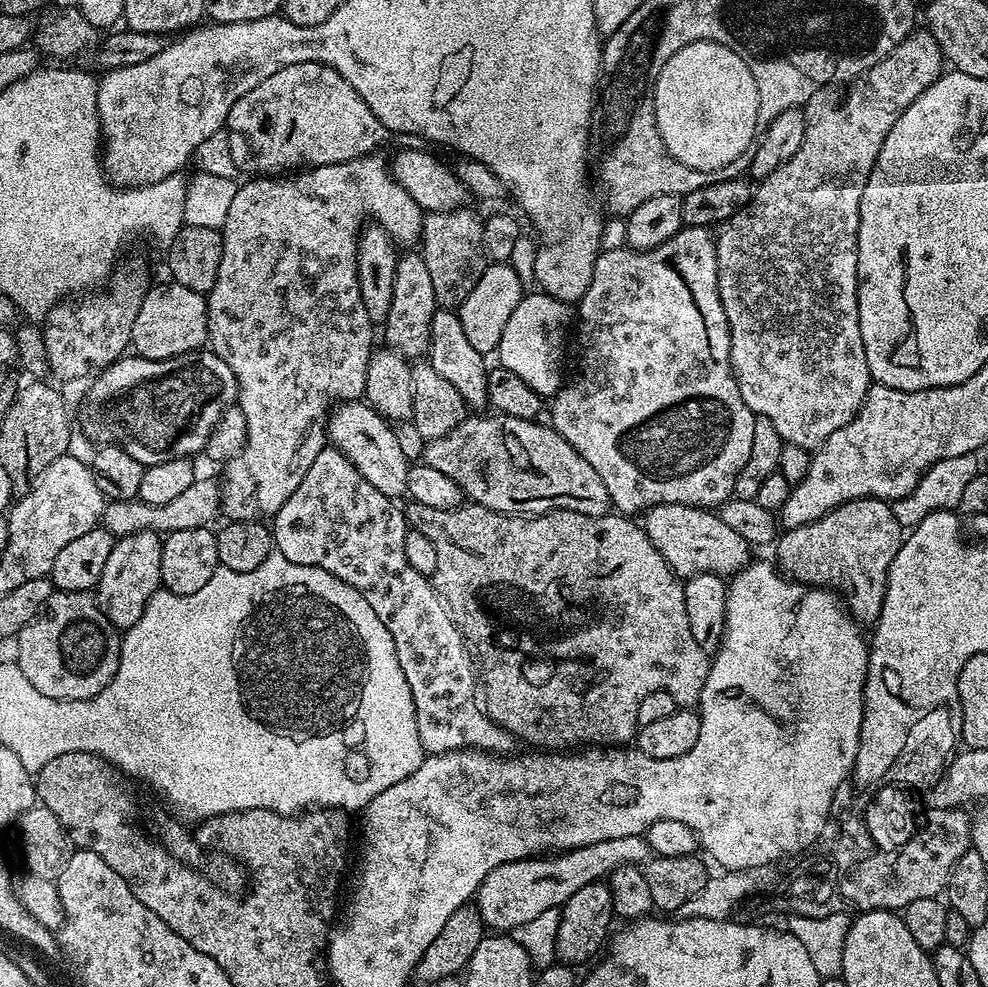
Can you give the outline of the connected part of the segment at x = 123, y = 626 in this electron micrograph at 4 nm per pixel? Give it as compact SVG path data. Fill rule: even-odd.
M136 532L117 539L114 550L102 570L102 578L94 589L96 603L99 604L104 617L117 630L127 630L142 618L146 602L155 592L161 591L160 575L162 574L162 540L155 532Z

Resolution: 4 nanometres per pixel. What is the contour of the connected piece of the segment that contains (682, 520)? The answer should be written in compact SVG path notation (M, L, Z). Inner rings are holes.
M659 504L642 516L642 527L648 541L670 565L677 577L687 578L703 572L731 578L750 562L750 546L738 530L730 530L719 515L707 508L695 508L685 504Z

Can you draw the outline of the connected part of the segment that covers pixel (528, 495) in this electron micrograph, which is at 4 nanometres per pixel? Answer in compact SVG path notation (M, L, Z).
M472 414L464 419L450 434L430 440L424 446L423 463L429 464L441 474L446 474L458 485L471 503L481 504L495 512L543 516L546 512L574 510L587 516L606 516L610 512L608 491L594 474L594 466L562 439L555 428L536 420L522 420L499 414Z

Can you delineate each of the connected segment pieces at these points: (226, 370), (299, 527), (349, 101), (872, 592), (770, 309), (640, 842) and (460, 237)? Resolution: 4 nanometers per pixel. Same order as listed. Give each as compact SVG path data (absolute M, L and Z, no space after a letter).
M211 350L187 352L165 360L125 354L92 382L80 404L79 431L97 446L118 445L145 466L203 453L223 412L238 400L234 370Z
M326 446L320 451L318 458L314 458L310 470L306 470L306 478L302 478L302 482L298 482L298 490L294 490L294 494L290 494L290 498L286 498L286 502L282 502L282 506L276 511L275 516L271 517L270 527L275 551L279 555L290 558L290 562L298 562L298 566L314 566L334 574L342 582L354 586L354 590L358 590L362 594L362 598L366 598L366 602L370 602L370 606L374 606L374 614L378 614L378 618L382 618L382 626L386 626L386 630L390 630L390 638L394 638L394 650L398 654L398 666L402 666L402 674L406 674L406 682L410 686L410 694L414 698L418 738L422 742L425 753L458 752L462 748L493 754L511 753L514 737L502 726L494 723L478 703L478 669L468 645L464 642L464 635L460 633L458 626L453 622L452 616L448 612L447 604L440 599L440 595L437 594L436 587L432 585L431 579L418 574L418 570L414 570L414 566L410 566L410 562L406 562L406 534L410 529L408 521L404 518L404 508L396 504L399 503L393 497L382 494L382 490L374 490L374 486L370 486L370 482L366 482L366 478L362 478L362 474L358 474L355 466L337 448Z
M302 62L294 66L280 68L278 74L270 74L266 82L258 82L254 90L247 92L228 115L228 156L232 164L249 177L279 176L292 174L297 170L307 170L327 164L345 164L347 160L357 160L377 151L376 148L386 137L386 130L378 118L362 102L362 98L334 69L326 64Z
M851 500L806 526L787 529L783 535L774 544L783 575L798 584L835 592L857 624L875 625L886 594L888 571L902 543L902 529L889 501Z
M926 30L913 31L903 42L886 58L882 58L870 70L866 70L861 76L853 80L845 80L839 84L827 84L818 89L802 111L806 122L806 134L802 138L802 146L798 146L798 154L790 158L774 174L770 174L765 180L755 185L752 199L738 214L719 225L715 233L716 257L718 258L718 294L722 298L722 310L726 310L726 322L730 326L730 362L732 373L736 376L738 390L742 390L742 402L750 406L750 410L757 416L770 418L774 422L774 430L784 439L785 444L802 446L809 450L815 450L834 434L834 430L842 430L846 422L850 422L858 414L862 402L866 398L868 389L874 381L868 363L866 362L866 350L862 346L862 330L858 318L858 226L860 225L860 203L862 202L862 190L866 190L866 182L870 178L870 170L874 170L874 162L882 150L882 142L886 142L886 134L898 122L898 118L945 71L946 59L940 51L938 42Z
M627 836L594 842L581 848L569 848L559 854L544 854L539 858L506 862L486 874L476 891L474 907L480 912L485 929L508 934L526 926L526 922L538 918L538 914L546 910L563 908L570 897L582 890L582 886L603 881L618 866L640 866L652 855L652 847L645 842L643 836Z
M462 207L453 212L429 212L420 231L418 252L426 262L426 270L430 270L436 303L444 310L459 309L466 294L474 290L474 282L482 278L486 267L484 220L468 211L467 207Z

